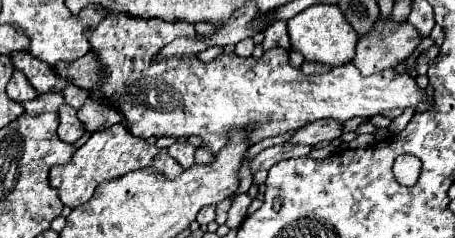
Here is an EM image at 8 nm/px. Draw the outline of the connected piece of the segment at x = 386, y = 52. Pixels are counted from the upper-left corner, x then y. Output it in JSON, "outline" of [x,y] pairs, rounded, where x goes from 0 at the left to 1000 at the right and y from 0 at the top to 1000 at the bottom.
{"outline":[[[833,67],[820,126],[789,151],[771,261],[798,319],[842,303],[899,244],[921,176],[921,134],[895,84],[877,101],[864,76]]]}

